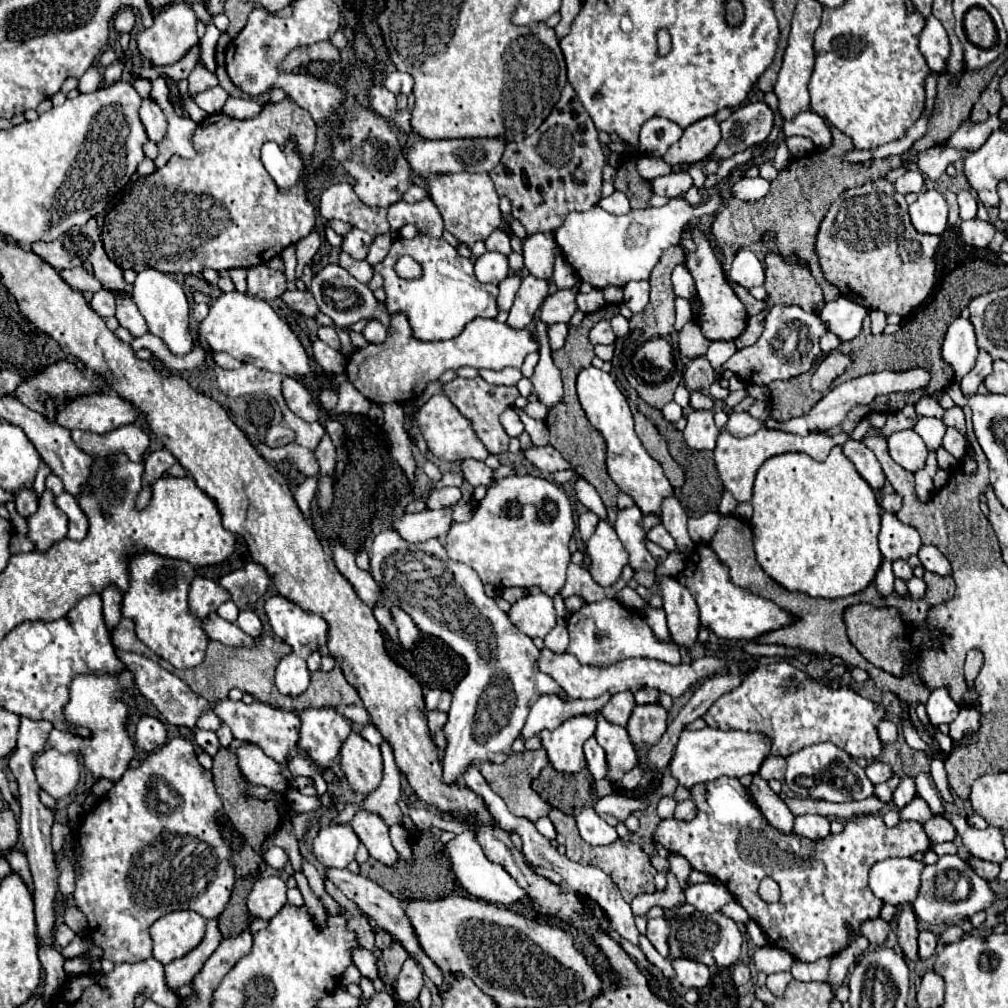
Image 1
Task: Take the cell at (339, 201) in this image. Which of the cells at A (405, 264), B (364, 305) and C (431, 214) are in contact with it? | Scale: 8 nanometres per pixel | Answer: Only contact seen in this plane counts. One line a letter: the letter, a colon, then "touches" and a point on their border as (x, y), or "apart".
A: apart
B: apart
C: touches (387, 220)

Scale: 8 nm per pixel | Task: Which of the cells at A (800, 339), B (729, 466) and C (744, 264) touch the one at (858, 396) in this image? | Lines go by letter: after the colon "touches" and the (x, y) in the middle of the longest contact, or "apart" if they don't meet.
A: apart
B: touches (792, 432)
C: apart

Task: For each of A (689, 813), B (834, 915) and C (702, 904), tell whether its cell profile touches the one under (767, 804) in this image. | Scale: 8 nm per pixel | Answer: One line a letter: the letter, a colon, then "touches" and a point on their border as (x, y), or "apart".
A: apart
B: touches (769, 822)
C: apart

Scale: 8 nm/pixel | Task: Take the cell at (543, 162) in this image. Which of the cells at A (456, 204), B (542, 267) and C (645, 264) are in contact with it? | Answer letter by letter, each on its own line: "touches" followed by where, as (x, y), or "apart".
A: touches (493, 184)
B: touches (539, 232)
C: touches (572, 212)

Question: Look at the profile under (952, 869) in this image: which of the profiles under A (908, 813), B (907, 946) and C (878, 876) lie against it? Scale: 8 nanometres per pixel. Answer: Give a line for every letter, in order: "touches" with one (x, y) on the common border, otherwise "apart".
A: apart
B: touches (916, 916)
C: touches (920, 884)

